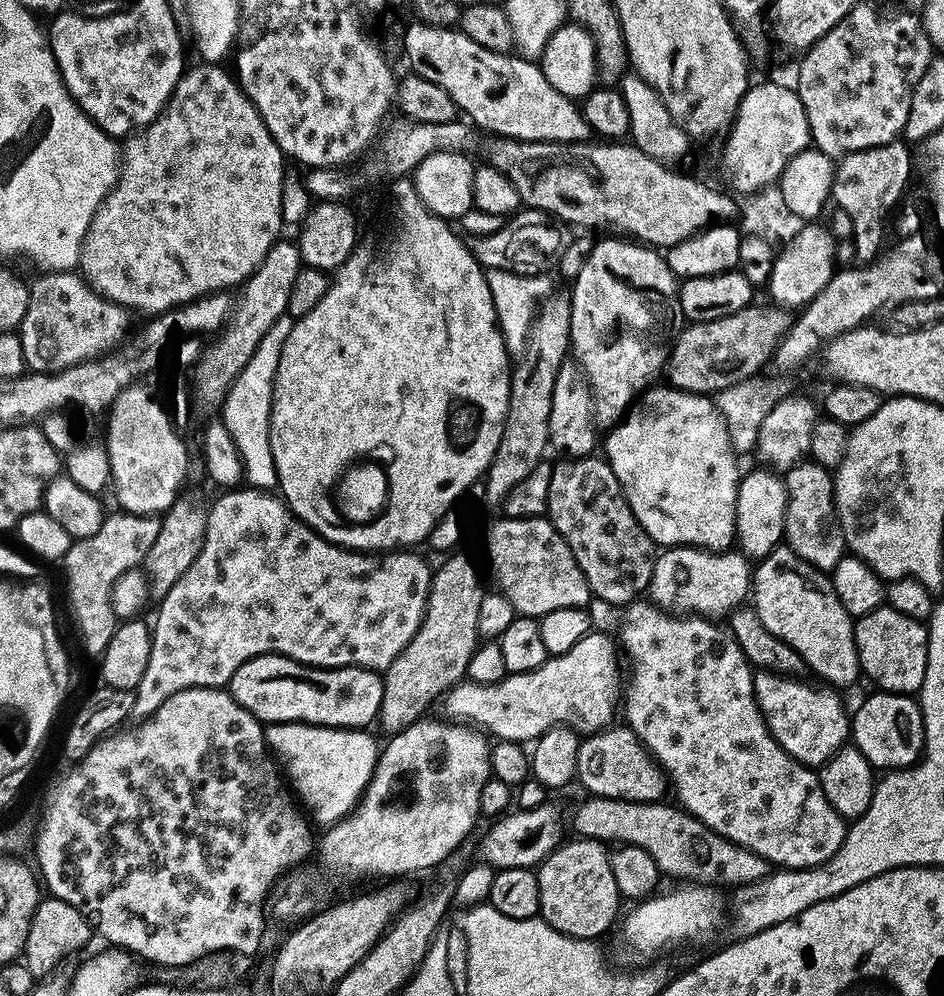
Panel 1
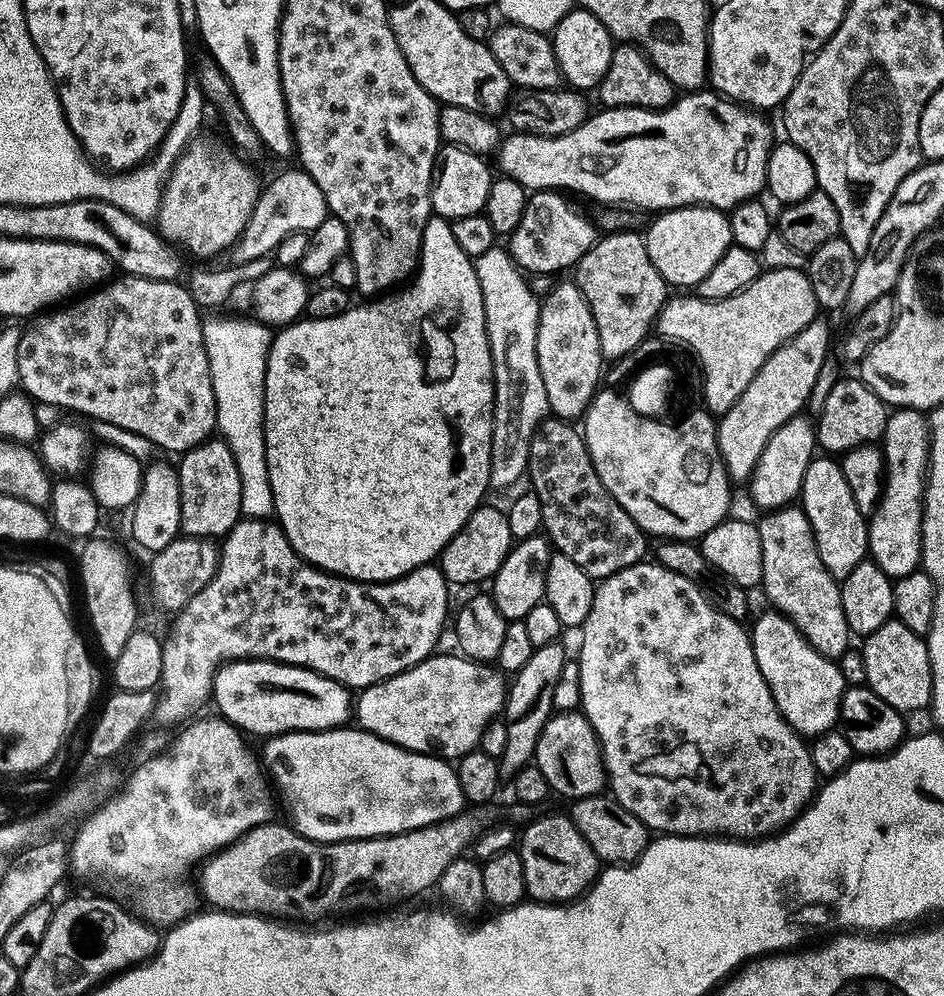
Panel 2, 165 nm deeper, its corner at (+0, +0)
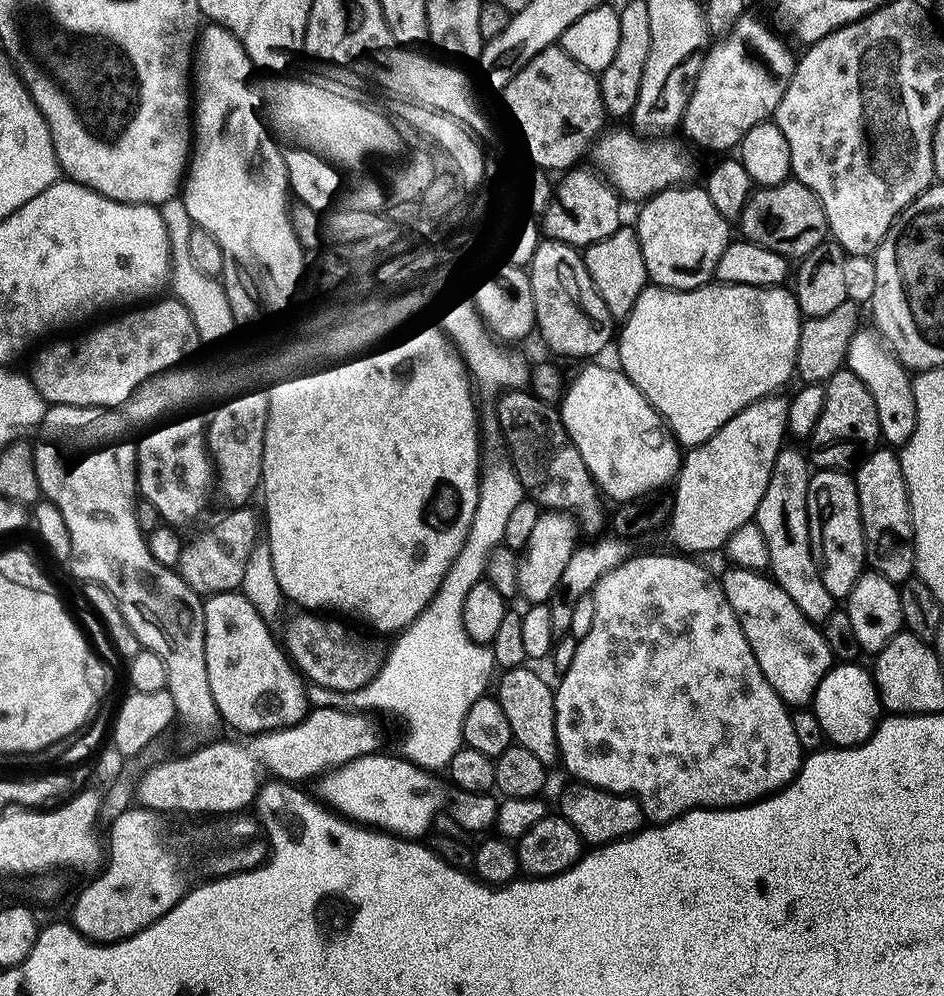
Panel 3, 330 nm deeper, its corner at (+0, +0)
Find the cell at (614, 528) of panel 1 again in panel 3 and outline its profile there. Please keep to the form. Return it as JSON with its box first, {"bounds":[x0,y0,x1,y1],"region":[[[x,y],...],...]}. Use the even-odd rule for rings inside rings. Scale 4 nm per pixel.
{"bounds":[494,388,606,537],"region":[[[524,388],[505,390],[495,400],[494,415],[502,433],[502,440],[506,448],[508,444],[507,455],[525,493],[541,509],[567,512],[576,520],[579,531],[588,535],[585,537],[599,537],[605,531],[604,524],[606,528],[605,501],[586,462],[582,462],[582,454],[578,454],[578,446],[574,446],[562,422],[559,407],[548,404]]]}

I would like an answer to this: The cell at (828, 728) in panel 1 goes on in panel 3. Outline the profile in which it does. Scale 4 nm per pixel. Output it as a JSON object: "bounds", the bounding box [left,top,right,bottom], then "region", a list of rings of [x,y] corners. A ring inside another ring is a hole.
{"bounds":[719,566,834,706],"region":[[[728,566],[719,577],[722,590],[754,650],[754,658],[770,686],[789,706],[811,705],[818,682],[834,666],[834,657],[823,631],[794,606],[790,594],[778,586],[771,575]]]}

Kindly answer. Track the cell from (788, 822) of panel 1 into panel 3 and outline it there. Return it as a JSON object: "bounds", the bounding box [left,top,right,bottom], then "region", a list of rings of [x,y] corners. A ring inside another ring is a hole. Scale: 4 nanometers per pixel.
{"bounds":[554,554,805,825],"region":[[[675,554],[676,556],[636,556],[629,555],[627,560],[622,561],[610,574],[606,574],[592,589],[590,595],[594,602],[594,626],[590,626],[590,634],[579,637],[576,649],[574,650],[574,662],[570,662],[570,670],[566,670],[560,677],[560,685],[557,683],[554,688],[554,703],[556,713],[554,714],[554,730],[556,731],[556,751],[558,753],[559,763],[564,763],[566,771],[572,775],[573,781],[586,784],[592,788],[600,788],[602,791],[615,792],[620,796],[631,796],[640,804],[645,817],[657,825],[667,824],[670,820],[676,820],[686,812],[693,812],[696,808],[743,808],[745,804],[752,804],[755,800],[763,800],[764,797],[780,791],[781,788],[791,784],[796,775],[800,773],[800,765],[803,764],[805,751],[798,742],[798,737],[794,734],[794,722],[792,721],[792,712],[789,705],[784,703],[784,699],[766,682],[758,662],[754,658],[754,650],[750,650],[750,642],[746,642],[746,634],[722,590],[719,579],[711,576],[700,564],[695,564],[695,559],[689,558],[684,554]]]}

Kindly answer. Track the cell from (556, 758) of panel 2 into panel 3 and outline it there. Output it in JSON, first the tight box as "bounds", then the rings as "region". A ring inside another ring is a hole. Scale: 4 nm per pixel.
{"bounds":[494,666,558,766],"region":[[[528,666],[519,668],[510,668],[503,673],[504,677],[499,680],[494,688],[494,695],[500,701],[502,711],[506,714],[506,719],[510,721],[510,730],[512,731],[512,739],[515,743],[521,744],[526,750],[530,750],[530,754],[534,754],[546,766],[555,765],[558,760],[556,751],[556,731],[554,730],[554,714],[556,713],[556,705],[554,703],[554,688],[550,683],[547,684],[542,677],[536,672],[531,672]]]}

